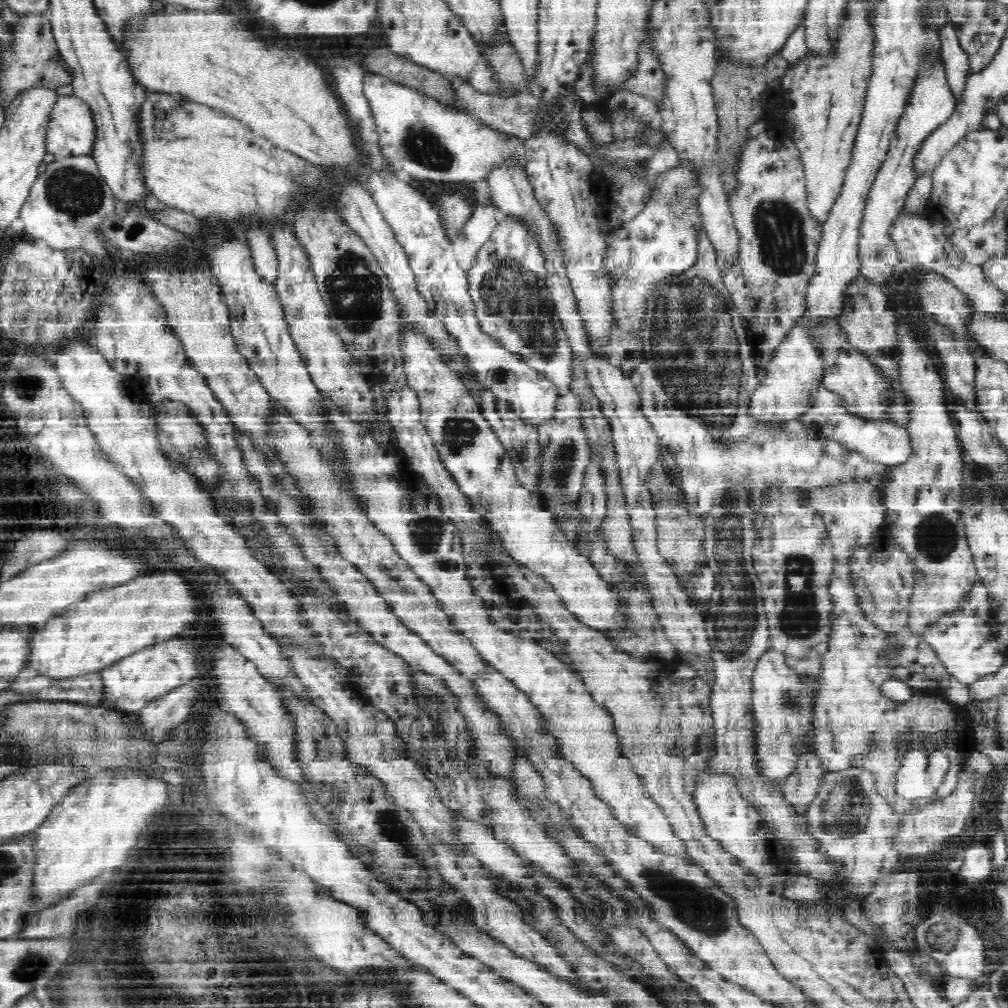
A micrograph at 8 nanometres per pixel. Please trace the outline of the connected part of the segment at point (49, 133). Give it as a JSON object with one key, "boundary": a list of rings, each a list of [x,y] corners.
{"boundary":[[[74,94],[57,96],[44,124],[45,150],[57,157],[91,154],[94,126],[84,100]]]}

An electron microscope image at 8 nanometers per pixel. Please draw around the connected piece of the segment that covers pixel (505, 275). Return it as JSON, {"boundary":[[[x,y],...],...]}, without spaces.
{"boundary":[[[509,213],[500,218],[488,240],[476,253],[472,264],[466,268],[468,292],[476,306],[476,318],[482,332],[500,340],[504,348],[524,354],[522,356],[524,360],[528,358],[544,360],[542,366],[532,366],[532,369],[540,372],[540,376],[552,380],[552,384],[562,391],[569,389],[575,382],[575,354],[557,314],[548,314],[553,298],[547,285],[547,259],[542,249],[539,232],[540,230],[532,226],[529,218],[520,217],[518,214]]]}

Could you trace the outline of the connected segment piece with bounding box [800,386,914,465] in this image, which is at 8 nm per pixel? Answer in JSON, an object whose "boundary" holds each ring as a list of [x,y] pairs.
{"boundary":[[[822,386],[820,392],[815,396],[814,407],[810,414],[800,419],[810,424],[817,422],[822,437],[828,437],[830,440],[838,440],[847,445],[852,450],[862,452],[870,460],[881,462],[882,464],[903,465],[914,455],[914,444],[911,443],[911,433],[906,426],[896,424],[893,421],[866,421],[858,419],[844,412],[844,407],[840,407],[840,399],[832,392],[828,392]]]}

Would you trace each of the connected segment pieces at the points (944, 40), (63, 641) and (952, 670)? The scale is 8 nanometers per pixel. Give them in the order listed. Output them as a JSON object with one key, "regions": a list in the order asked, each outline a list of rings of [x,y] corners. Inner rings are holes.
{"regions":[[[[951,23],[943,28],[940,44],[943,47],[943,63],[948,70],[948,81],[956,99],[960,99],[961,90],[964,89],[965,81],[970,75],[968,70],[968,59],[965,58],[964,49],[956,40]]],[[[174,572],[140,576],[110,590],[92,592],[84,600],[72,604],[64,614],[50,618],[40,632],[34,632],[28,642],[30,654],[26,666],[36,670],[38,676],[54,680],[99,672],[142,648],[180,637],[180,632],[196,614],[194,608],[195,597]]],[[[976,580],[976,584],[964,594],[960,604],[964,604],[964,612],[946,612],[944,616],[932,620],[924,628],[924,638],[936,649],[948,672],[960,682],[970,684],[998,672],[1004,666],[1004,646],[998,640],[999,625],[992,610],[990,592],[982,582]],[[980,604],[982,610],[978,610]]]]}

